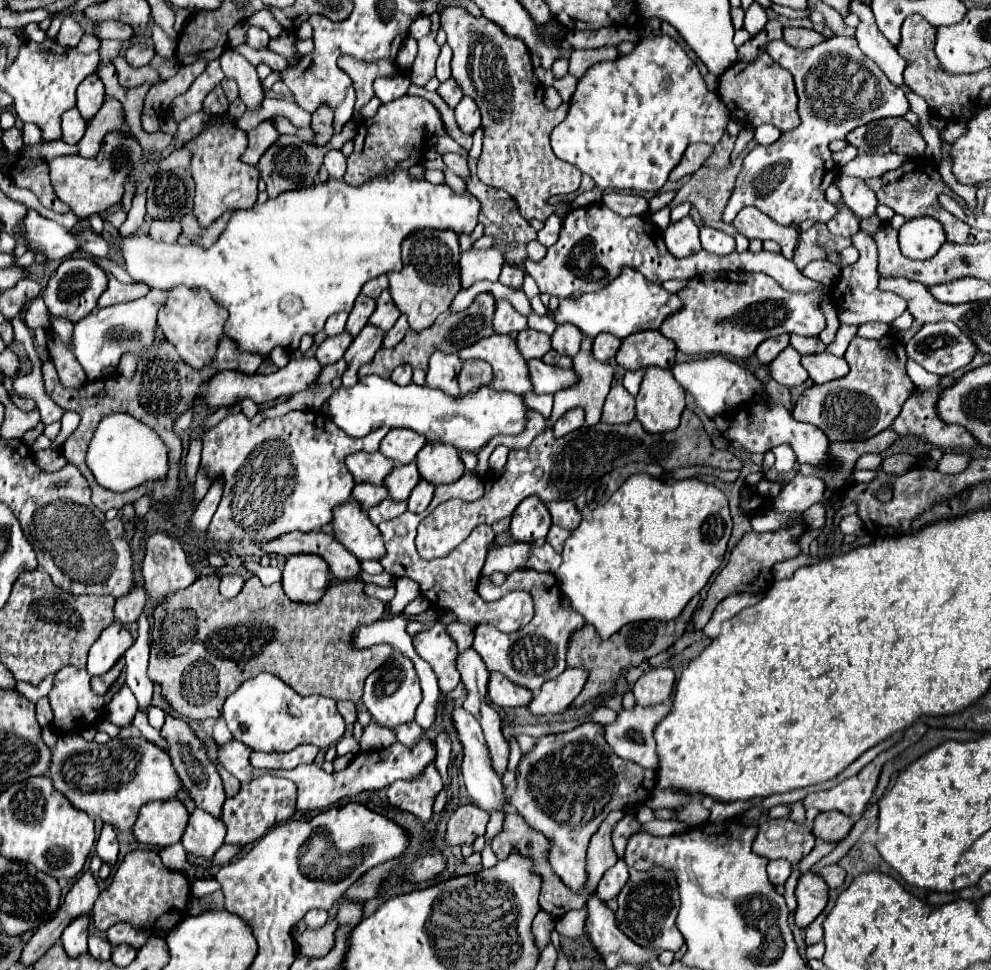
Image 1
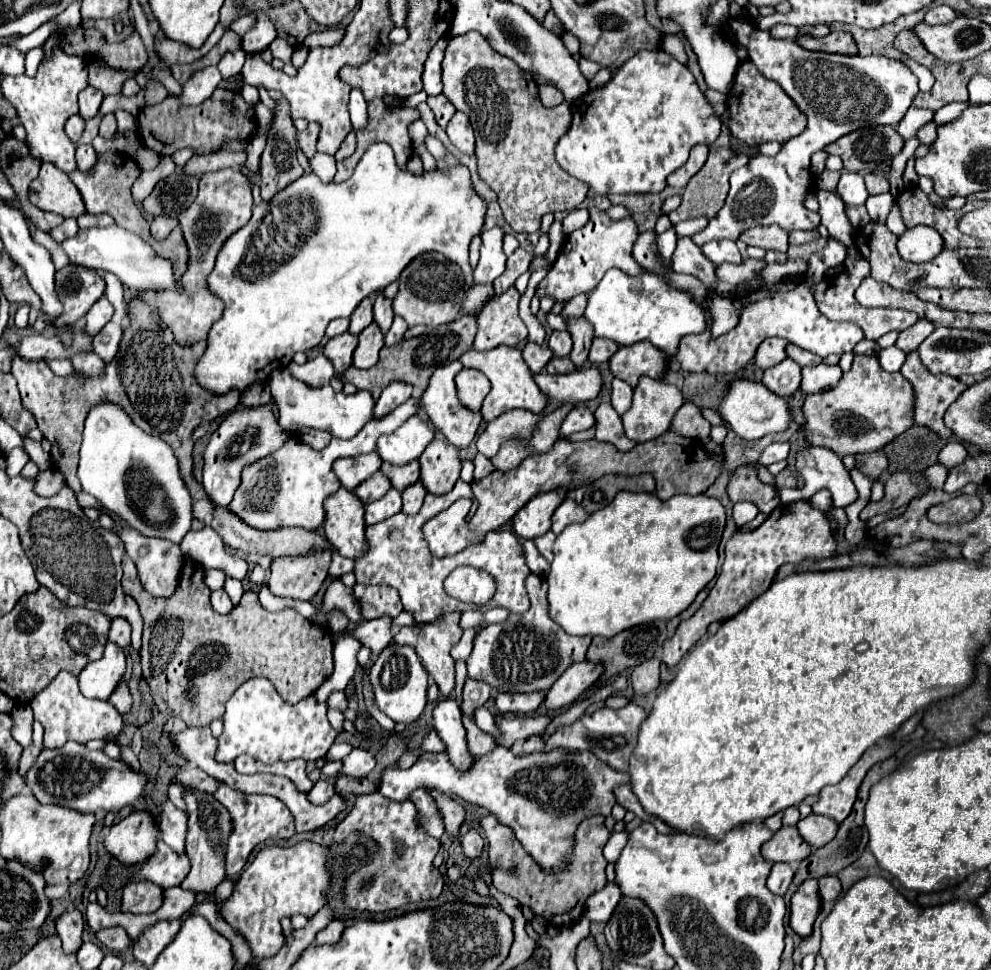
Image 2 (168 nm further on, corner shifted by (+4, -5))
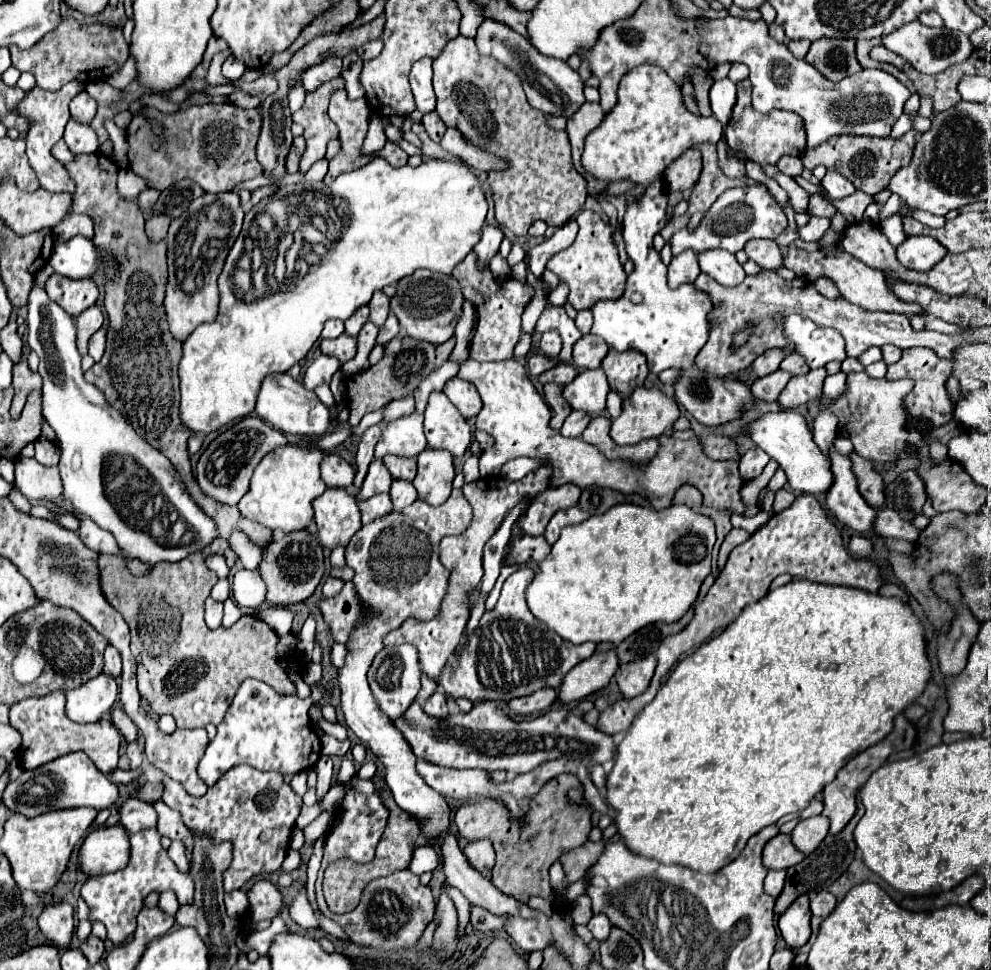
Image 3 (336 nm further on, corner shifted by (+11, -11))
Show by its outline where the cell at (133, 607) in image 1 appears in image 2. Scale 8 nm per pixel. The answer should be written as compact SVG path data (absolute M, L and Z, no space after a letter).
M113 618L111 620L109 640L119 644L121 648L127 648L131 644L131 626L129 626L129 622L125 622L125 618Z

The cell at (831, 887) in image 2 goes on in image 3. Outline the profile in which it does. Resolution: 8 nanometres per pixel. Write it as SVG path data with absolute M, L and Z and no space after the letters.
M822 890L822 892L818 892L818 894L810 900L810 908L812 908L812 914L814 914L814 916L826 918L826 916L836 908L836 898L834 898L830 892Z

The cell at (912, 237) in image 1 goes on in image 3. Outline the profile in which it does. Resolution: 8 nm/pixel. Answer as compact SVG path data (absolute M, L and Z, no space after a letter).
M912 236L906 238L898 250L898 260L910 270L930 270L934 264L938 264L948 252L942 248L942 244L930 236Z

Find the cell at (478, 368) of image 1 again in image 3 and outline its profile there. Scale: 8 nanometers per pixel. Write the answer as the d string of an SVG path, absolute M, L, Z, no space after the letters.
M460 378L448 380L446 386L444 386L444 394L458 408L458 412L464 418L476 416L480 412L480 408L482 408L482 400L478 396L478 390L466 380L460 380Z

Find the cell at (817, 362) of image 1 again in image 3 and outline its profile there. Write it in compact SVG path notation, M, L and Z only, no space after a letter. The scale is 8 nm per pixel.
M816 368L810 370L804 376L792 376L788 386L784 388L784 392L778 398L778 404L782 410L790 410L790 408L798 408L802 404L808 404L816 398L822 396L822 384L826 378L826 370L824 368Z

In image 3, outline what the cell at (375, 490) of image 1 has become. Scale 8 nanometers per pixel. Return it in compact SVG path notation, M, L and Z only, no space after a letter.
M374 460L368 468L368 474L366 474L366 480L356 496L356 500L368 500L376 494L382 494L382 492L388 492L390 490L390 484L392 484L392 476L388 472L388 468L384 468L382 460Z

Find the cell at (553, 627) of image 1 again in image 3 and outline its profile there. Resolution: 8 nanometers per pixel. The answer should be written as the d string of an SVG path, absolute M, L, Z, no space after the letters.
M518 568L512 576L508 576L494 610L484 612L478 628L466 638L464 648L458 652L458 664L446 664L438 678L438 684L448 696L468 698L472 702L508 702L512 698L532 694L540 688L558 688L564 676L576 664L594 654L594 642L576 646L560 638L554 630L546 628L546 624L532 616L524 598L530 578L534 578L532 568Z

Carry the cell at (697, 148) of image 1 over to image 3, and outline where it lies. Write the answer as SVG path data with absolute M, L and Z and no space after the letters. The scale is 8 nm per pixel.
M690 148L686 150L670 168L664 172L664 180L668 184L668 190L688 190L698 182L698 176L702 172L702 156L698 150Z

